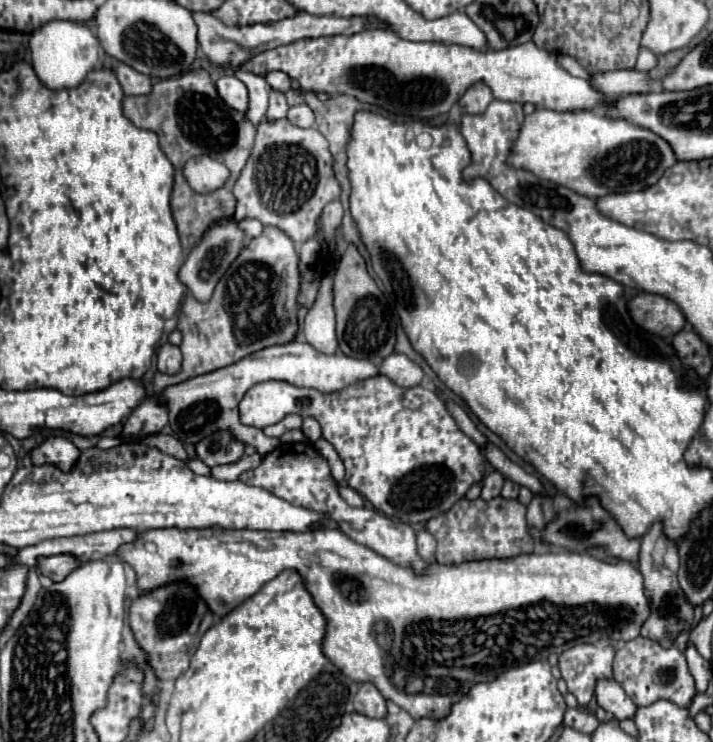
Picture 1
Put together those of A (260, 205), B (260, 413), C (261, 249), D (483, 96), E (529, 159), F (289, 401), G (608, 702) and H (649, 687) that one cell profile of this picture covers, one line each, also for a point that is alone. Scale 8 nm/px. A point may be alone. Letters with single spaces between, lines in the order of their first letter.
A
B F
C
D
E
G
H

